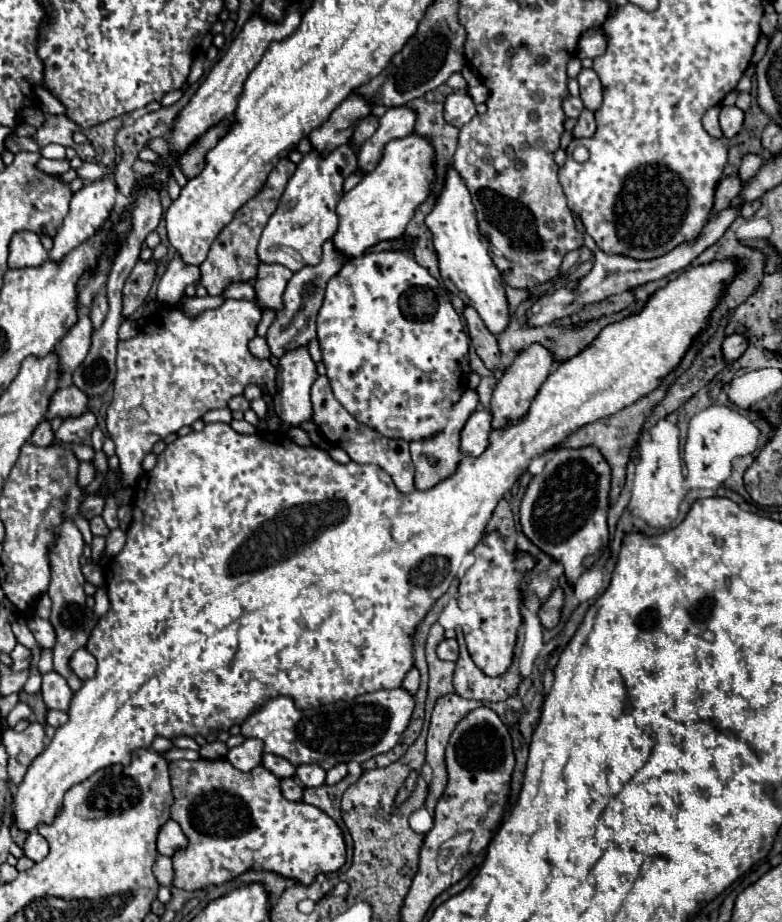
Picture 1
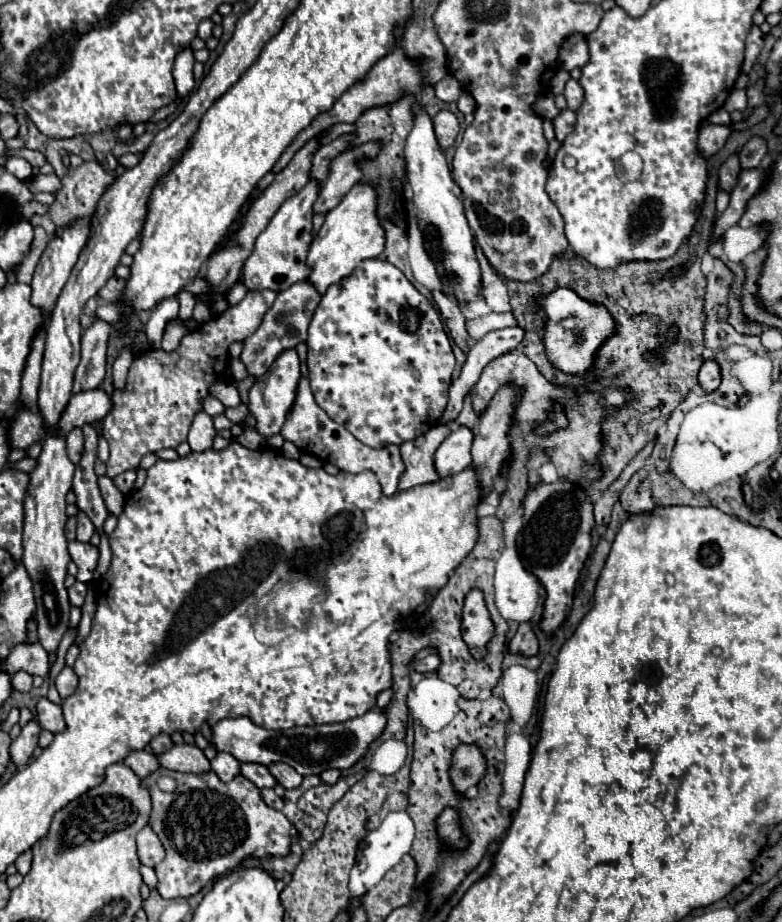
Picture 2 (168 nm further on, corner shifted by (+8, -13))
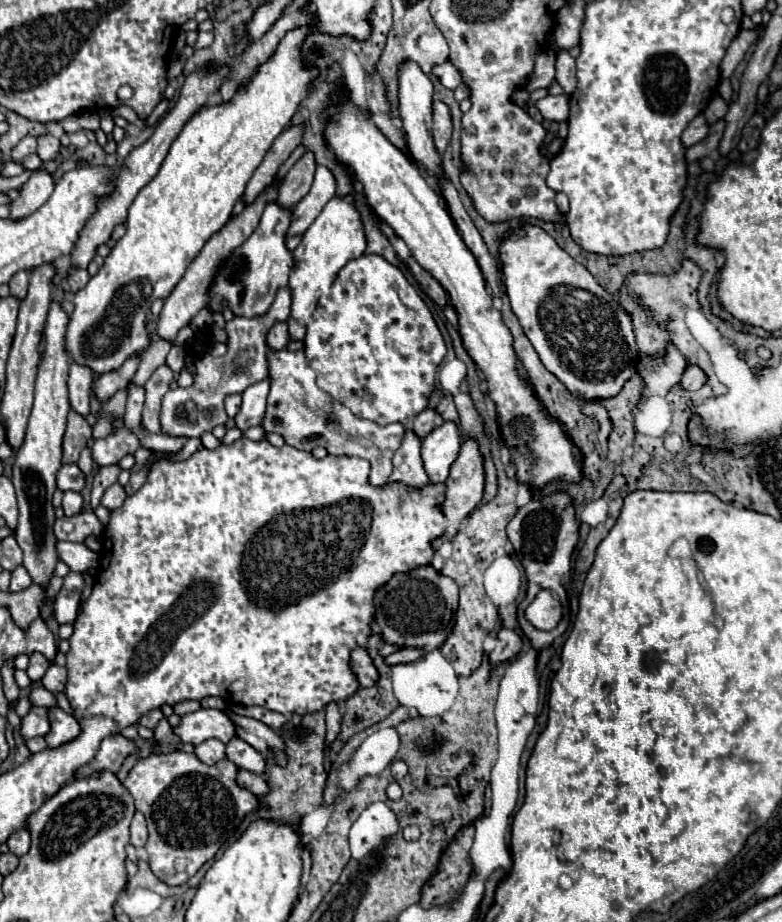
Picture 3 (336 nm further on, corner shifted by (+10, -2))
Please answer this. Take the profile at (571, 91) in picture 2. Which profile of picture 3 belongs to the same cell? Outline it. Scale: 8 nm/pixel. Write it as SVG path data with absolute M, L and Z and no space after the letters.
M568 51L556 53L556 81L562 85L566 95L576 89L576 63Z

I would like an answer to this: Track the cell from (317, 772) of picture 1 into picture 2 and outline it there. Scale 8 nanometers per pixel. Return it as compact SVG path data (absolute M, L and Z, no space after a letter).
M284 762L272 764L272 766L268 766L268 770L274 774L274 778L278 780L278 784L282 784L286 790L292 790L292 788L300 786L300 782L304 780L296 770L292 770L292 766L288 766Z

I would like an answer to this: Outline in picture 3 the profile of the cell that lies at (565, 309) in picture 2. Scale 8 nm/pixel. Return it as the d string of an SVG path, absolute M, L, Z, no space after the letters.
M522 223L520 227L512 229L508 237L500 241L498 255L502 261L502 275L510 307L544 367L554 373L574 397L594 401L618 395L624 383L636 373L638 363L638 349L628 313L596 281L596 277L574 261L562 247L558 247L558 243L542 227Z

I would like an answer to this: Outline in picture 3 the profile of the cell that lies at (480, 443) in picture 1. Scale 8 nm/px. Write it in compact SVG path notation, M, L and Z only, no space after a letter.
M442 423L422 443L422 463L430 483L444 483L450 465L458 457L462 437L456 423Z

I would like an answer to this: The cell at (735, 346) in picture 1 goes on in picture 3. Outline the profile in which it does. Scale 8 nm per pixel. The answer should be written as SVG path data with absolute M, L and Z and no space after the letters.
M688 365L678 385L680 385L684 391L698 391L704 383L706 383L704 371L702 371L700 367L696 367L696 365Z

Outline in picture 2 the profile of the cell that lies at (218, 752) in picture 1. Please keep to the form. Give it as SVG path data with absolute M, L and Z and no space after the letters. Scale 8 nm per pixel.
M172 746L168 752L158 756L160 764L168 770L174 772L194 772L194 774L202 774L210 770L210 760L204 756L204 752L198 746Z

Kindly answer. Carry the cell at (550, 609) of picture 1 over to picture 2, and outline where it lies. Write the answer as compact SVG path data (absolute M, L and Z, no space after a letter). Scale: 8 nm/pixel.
M522 622L518 632L516 632L516 636L510 640L508 650L512 654L518 652L518 654L524 654L524 656L534 656L534 654L538 654L538 648L540 648L538 636L536 636L532 624L530 622Z

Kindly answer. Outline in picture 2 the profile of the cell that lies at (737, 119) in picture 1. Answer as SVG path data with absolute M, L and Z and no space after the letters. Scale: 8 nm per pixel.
M710 124L700 128L700 136L698 136L698 148L700 152L710 158L712 154L716 154L718 150L724 148L728 136L732 134L732 126L720 126L720 124Z

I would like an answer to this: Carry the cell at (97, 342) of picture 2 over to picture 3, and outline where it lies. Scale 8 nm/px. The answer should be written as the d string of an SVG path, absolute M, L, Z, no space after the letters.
M70 365L70 373L68 373L68 389L70 389L70 405L74 407L74 411L78 411L80 415L88 415L90 407L88 407L88 399L90 399L90 385L92 385L92 371L88 367Z

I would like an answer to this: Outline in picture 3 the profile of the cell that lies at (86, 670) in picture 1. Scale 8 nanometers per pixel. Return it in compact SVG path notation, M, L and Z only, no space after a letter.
M52 663L46 675L42 677L42 687L52 693L64 693L64 685L66 685L66 667L58 667Z

